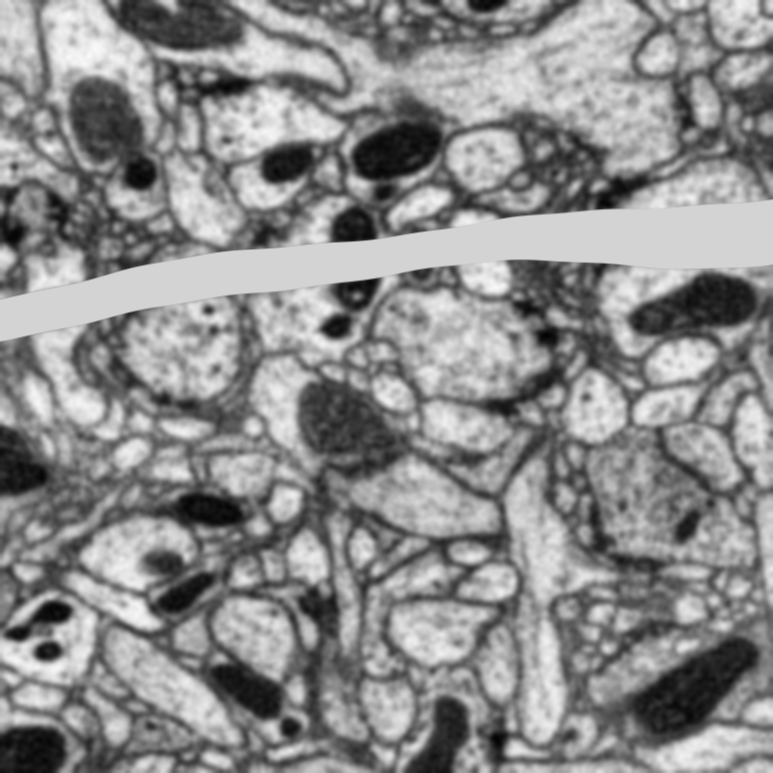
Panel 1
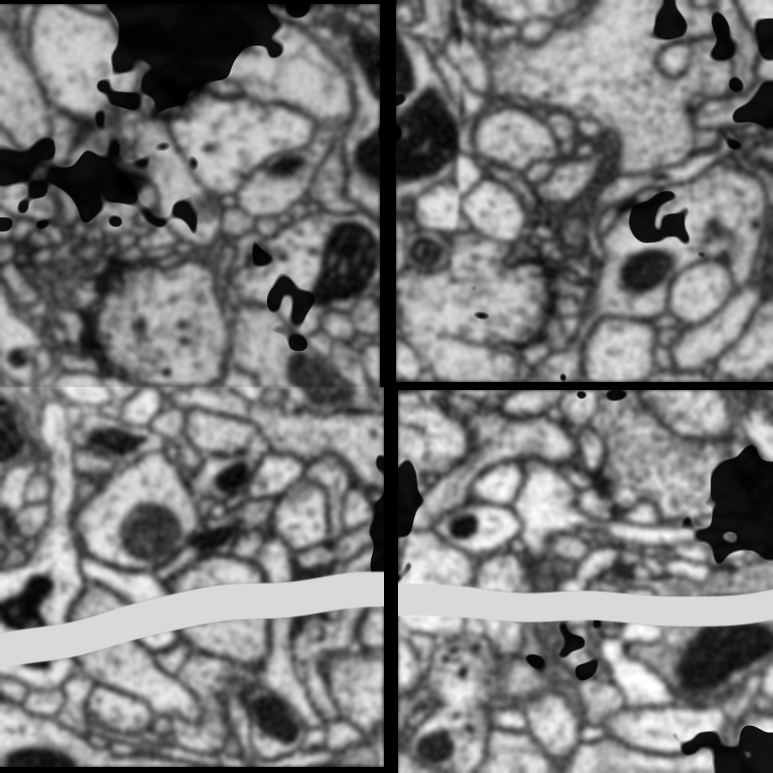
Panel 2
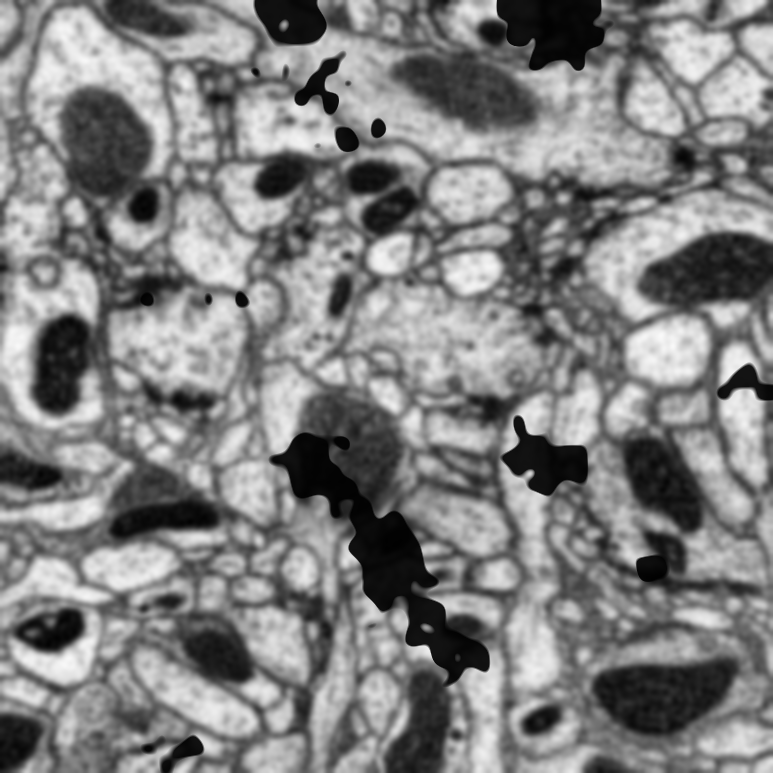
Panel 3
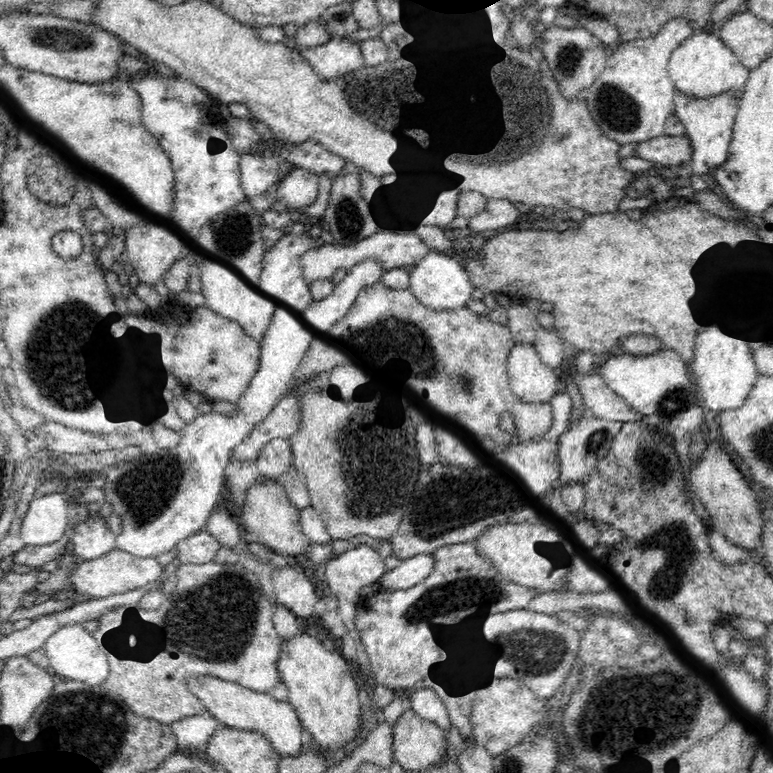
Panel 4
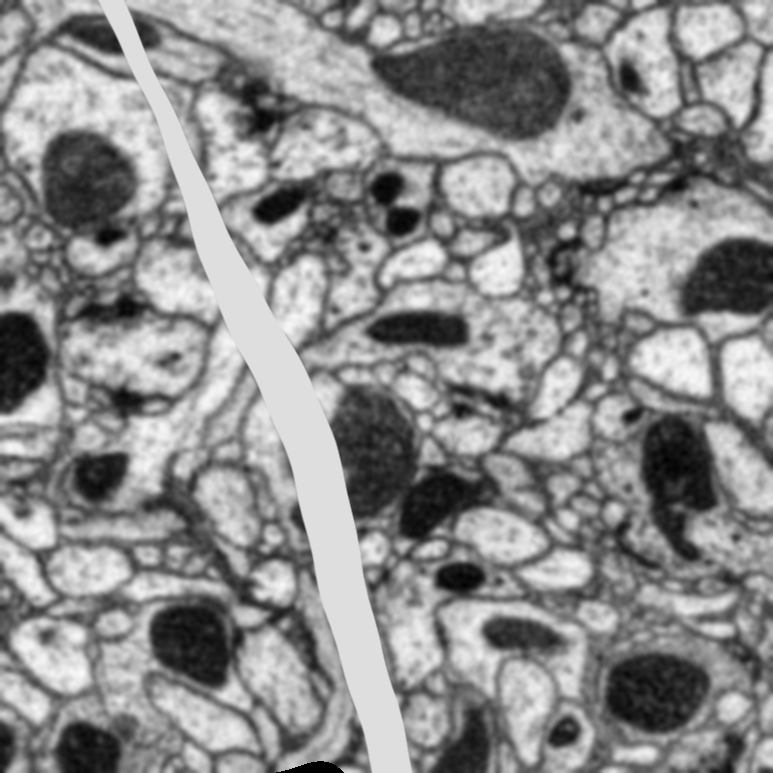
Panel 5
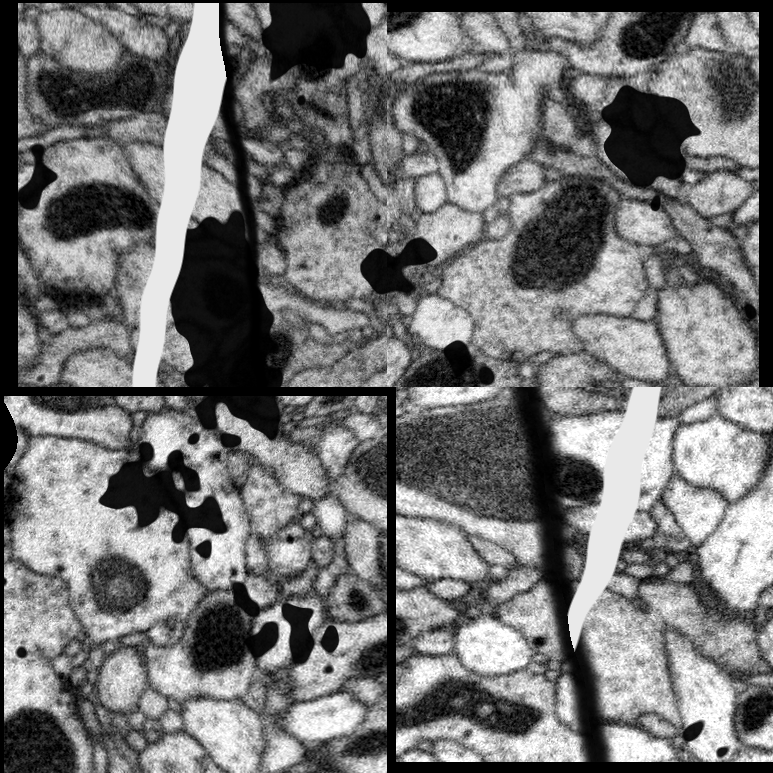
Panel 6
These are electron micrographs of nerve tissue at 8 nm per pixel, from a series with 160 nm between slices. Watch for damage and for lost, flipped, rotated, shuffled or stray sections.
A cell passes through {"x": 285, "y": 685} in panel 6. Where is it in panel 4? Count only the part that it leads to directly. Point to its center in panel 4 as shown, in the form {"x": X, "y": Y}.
{"x": 392, "y": 250}

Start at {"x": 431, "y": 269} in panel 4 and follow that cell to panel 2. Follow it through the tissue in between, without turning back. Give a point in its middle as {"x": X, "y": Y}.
{"x": 493, "y": 210}

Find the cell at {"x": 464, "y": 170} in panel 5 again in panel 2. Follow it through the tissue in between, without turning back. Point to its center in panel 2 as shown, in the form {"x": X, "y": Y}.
{"x": 513, "y": 139}

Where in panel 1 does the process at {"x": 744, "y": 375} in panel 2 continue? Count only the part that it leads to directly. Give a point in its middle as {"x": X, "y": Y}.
{"x": 721, "y": 400}

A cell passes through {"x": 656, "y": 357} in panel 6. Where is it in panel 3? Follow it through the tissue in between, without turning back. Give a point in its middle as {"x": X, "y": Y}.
{"x": 207, "y": 705}

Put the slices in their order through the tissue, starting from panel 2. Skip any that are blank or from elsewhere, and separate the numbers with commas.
2, 1, 3, 5, 4, 6

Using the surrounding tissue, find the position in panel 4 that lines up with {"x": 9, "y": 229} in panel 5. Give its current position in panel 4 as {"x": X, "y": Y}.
{"x": 58, "y": 205}

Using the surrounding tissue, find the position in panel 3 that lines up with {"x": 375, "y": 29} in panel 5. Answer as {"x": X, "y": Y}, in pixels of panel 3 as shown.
{"x": 349, "y": 24}

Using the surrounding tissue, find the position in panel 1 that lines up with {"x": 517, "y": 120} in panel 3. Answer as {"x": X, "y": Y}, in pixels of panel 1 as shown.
{"x": 513, "y": 82}

